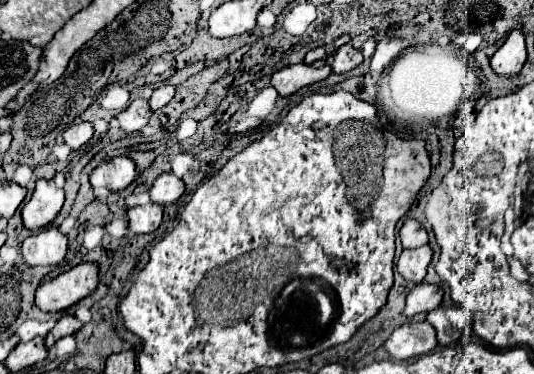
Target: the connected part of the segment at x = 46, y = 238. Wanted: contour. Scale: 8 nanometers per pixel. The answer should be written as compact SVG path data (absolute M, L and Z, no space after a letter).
M45 227L43 231L27 237L21 245L21 251L29 267L59 265L65 259L67 237L55 227Z

